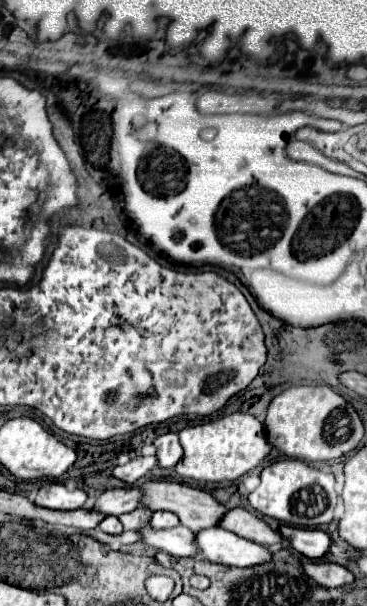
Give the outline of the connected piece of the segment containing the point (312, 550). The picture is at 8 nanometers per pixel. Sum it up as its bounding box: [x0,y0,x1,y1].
[279,525,333,559]

